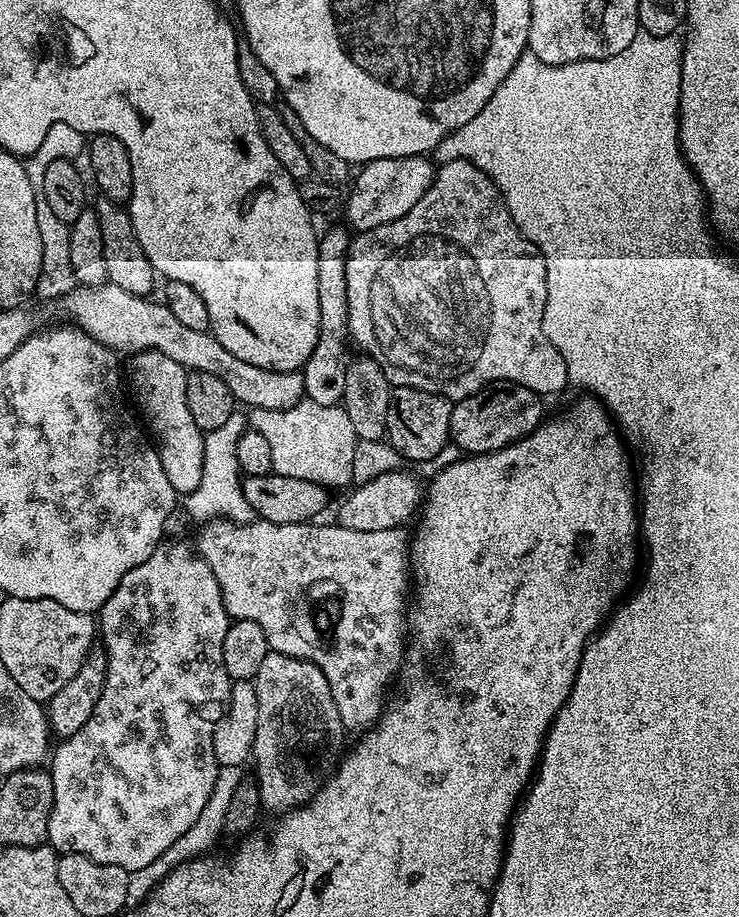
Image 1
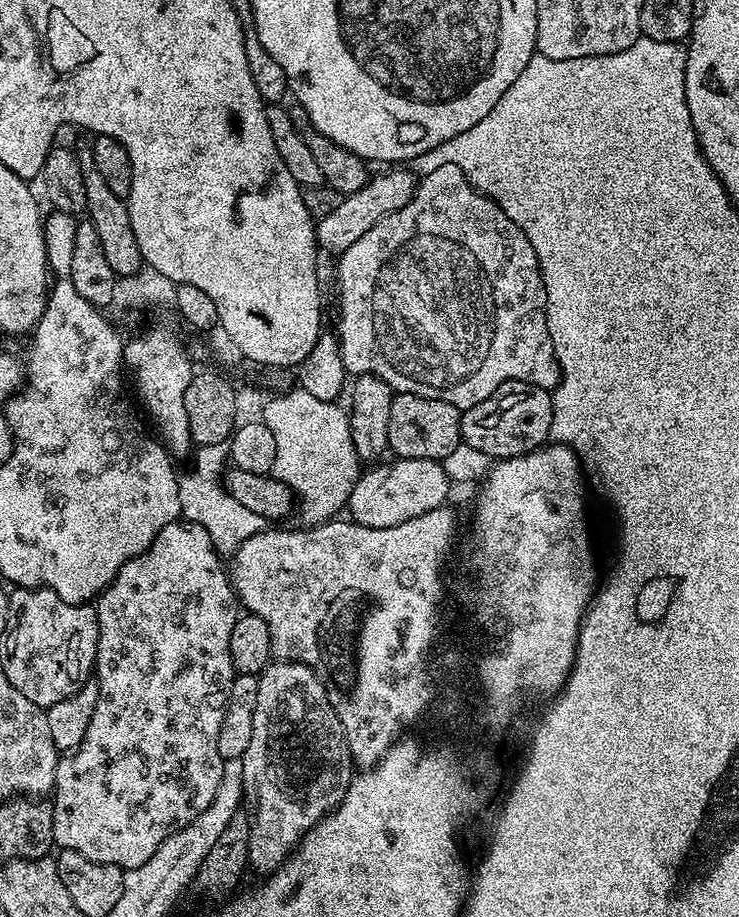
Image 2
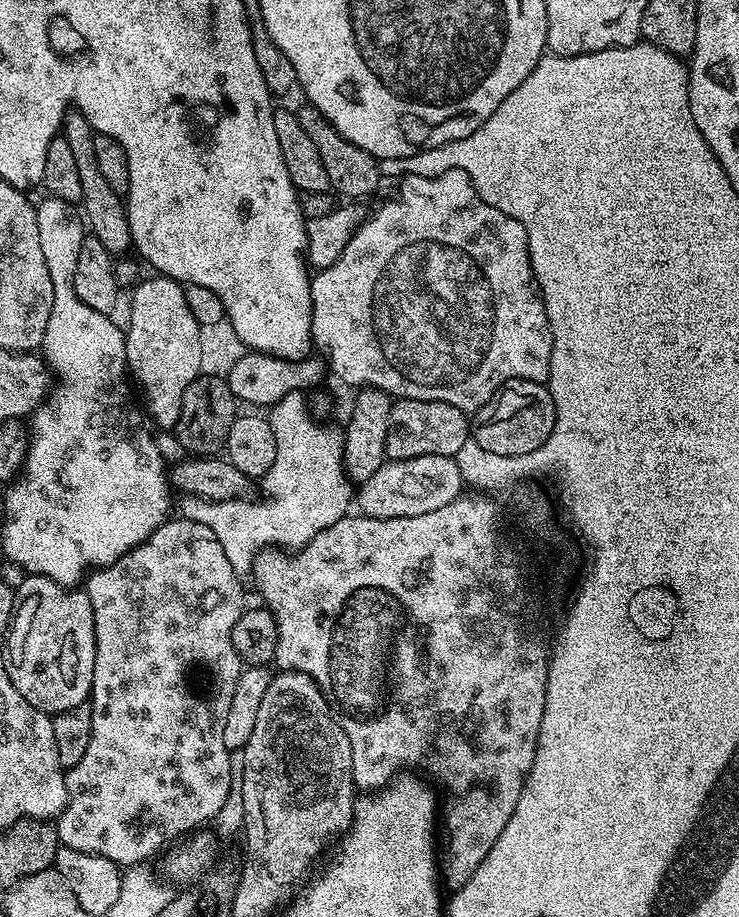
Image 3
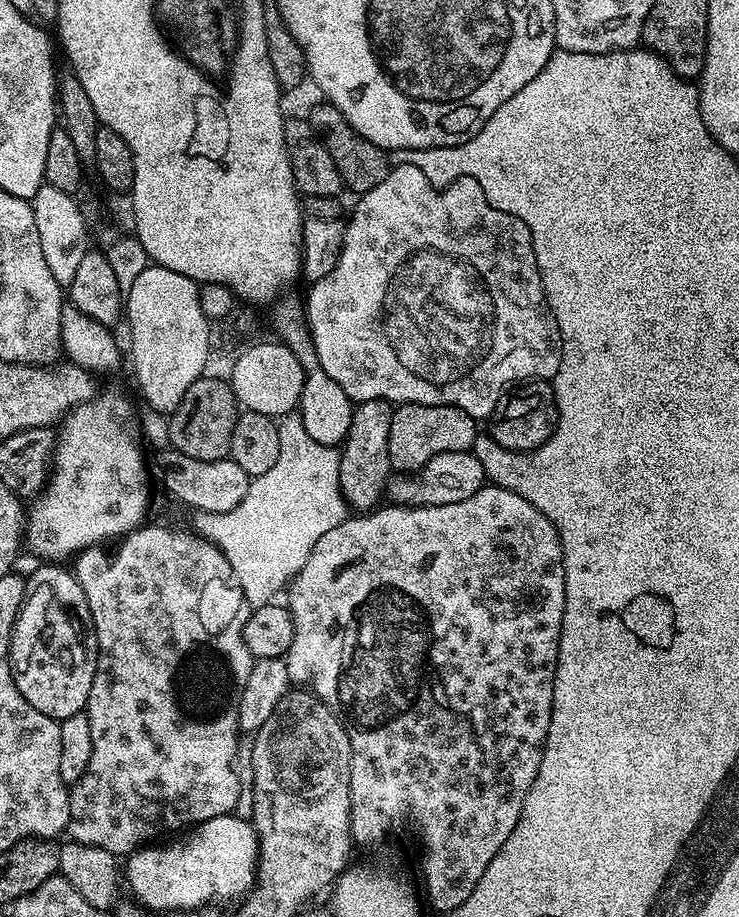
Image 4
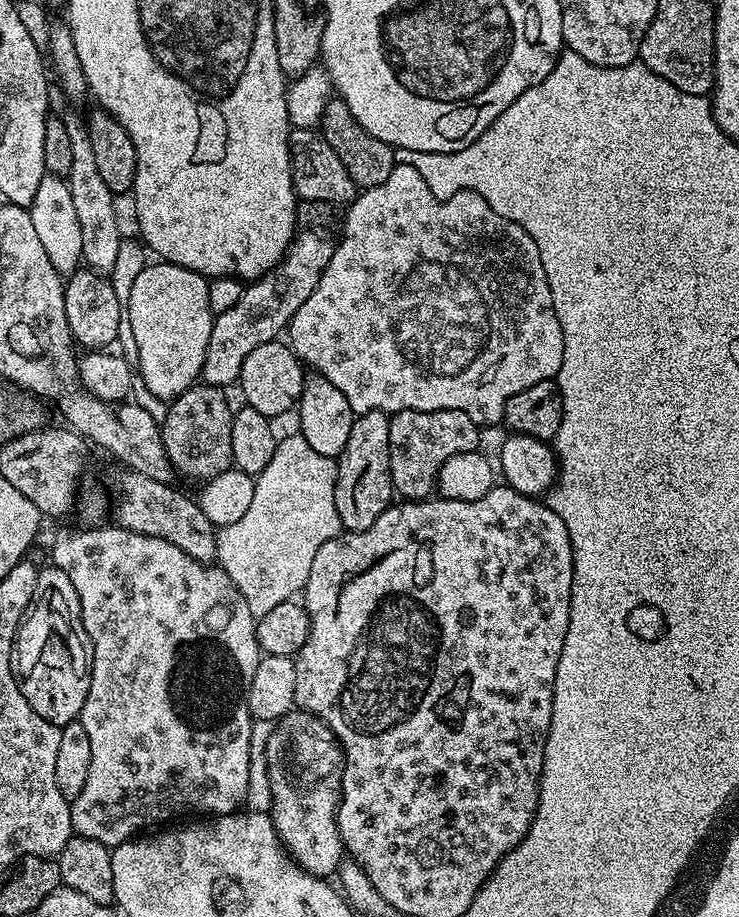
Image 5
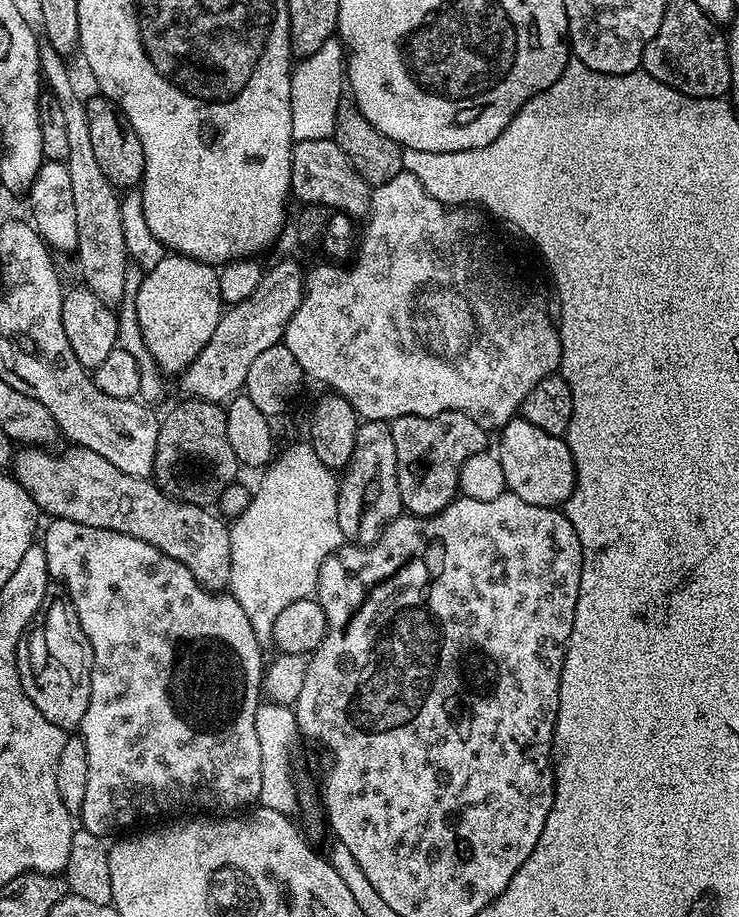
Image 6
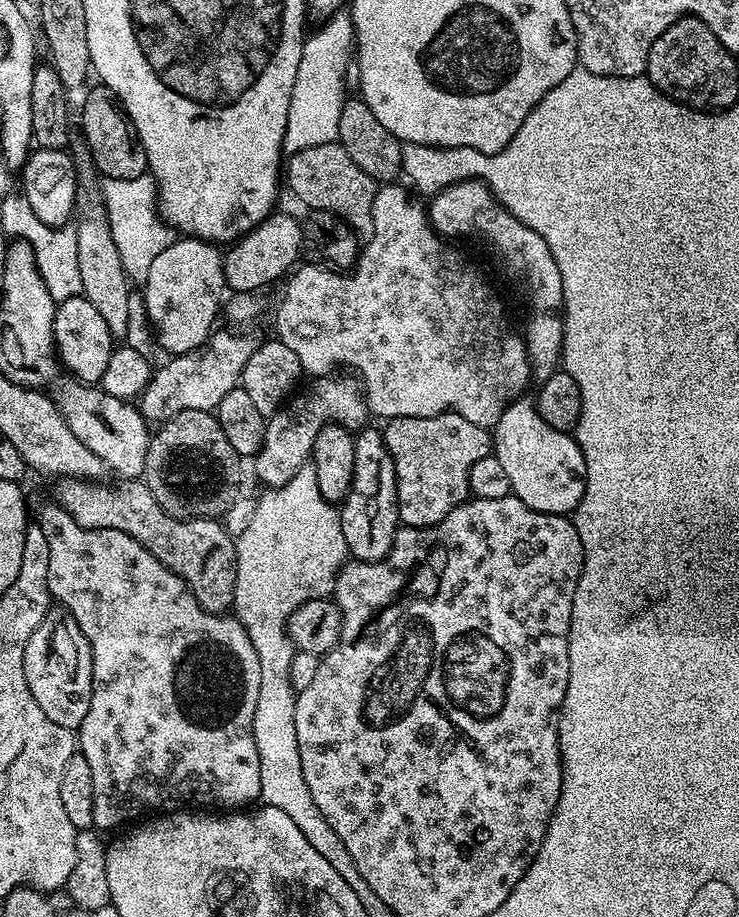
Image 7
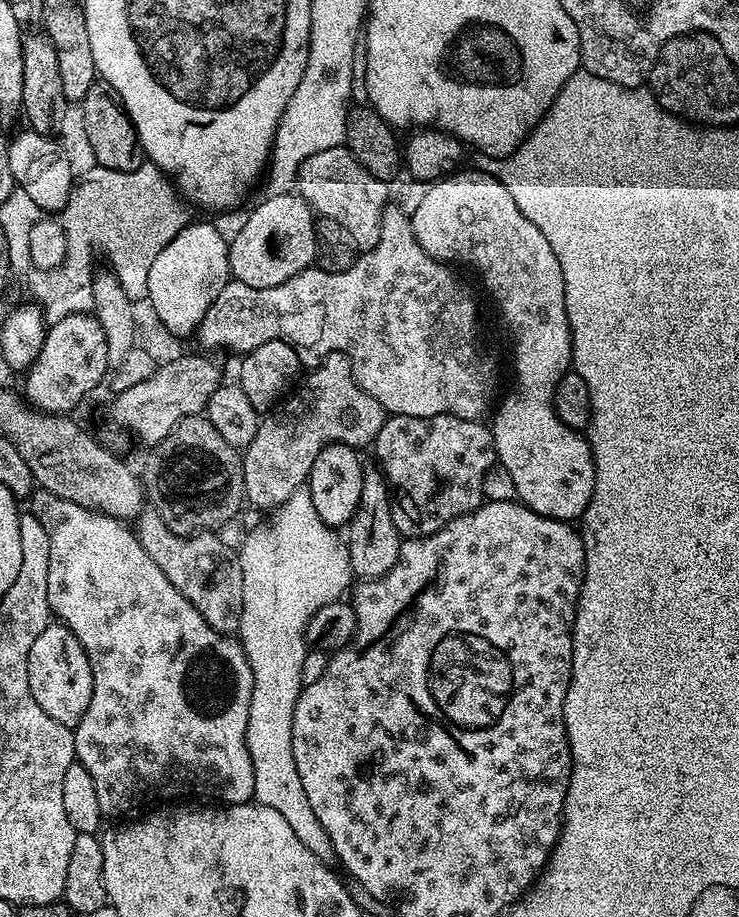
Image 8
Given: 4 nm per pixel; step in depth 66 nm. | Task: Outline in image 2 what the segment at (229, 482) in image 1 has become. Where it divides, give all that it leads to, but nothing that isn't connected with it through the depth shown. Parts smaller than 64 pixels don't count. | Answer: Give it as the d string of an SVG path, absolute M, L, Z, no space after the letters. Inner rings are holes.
M201 444L195 449L196 469L192 476L180 480L178 502L180 503L181 517L187 523L200 524L212 536L212 543L221 553L231 553L246 538L253 536L258 530L258 518L254 510L246 510L242 502L238 502L218 483L216 468L223 469L229 459L227 447L219 444Z

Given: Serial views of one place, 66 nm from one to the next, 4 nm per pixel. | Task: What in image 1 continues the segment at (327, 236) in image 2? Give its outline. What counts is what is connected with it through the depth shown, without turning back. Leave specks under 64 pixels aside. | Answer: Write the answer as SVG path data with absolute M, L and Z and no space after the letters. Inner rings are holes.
M427 155L378 158L363 165L355 173L350 184L352 189L346 192L346 199L342 204L342 213L348 219L347 227L359 234L402 218L402 214L407 214L418 203L418 198L422 198L422 194L430 190L436 170L437 165Z

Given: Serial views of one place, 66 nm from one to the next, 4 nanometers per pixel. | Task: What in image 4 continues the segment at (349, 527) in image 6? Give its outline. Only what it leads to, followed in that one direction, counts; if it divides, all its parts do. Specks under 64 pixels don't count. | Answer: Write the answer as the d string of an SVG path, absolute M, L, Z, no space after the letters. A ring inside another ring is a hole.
M361 400L353 407L351 416L347 417L348 433L339 449L340 493L344 495L345 505L357 513L375 509L381 503L380 495L385 495L392 472L388 439L393 411L393 405L387 400Z

